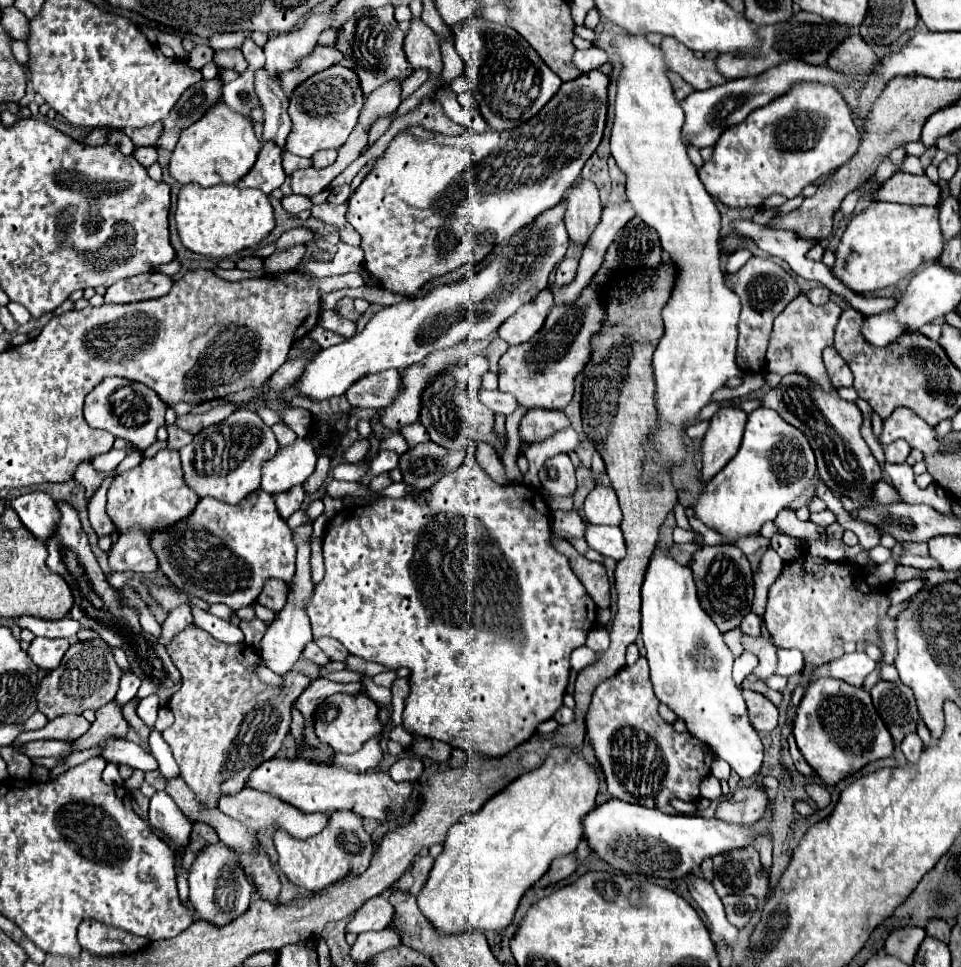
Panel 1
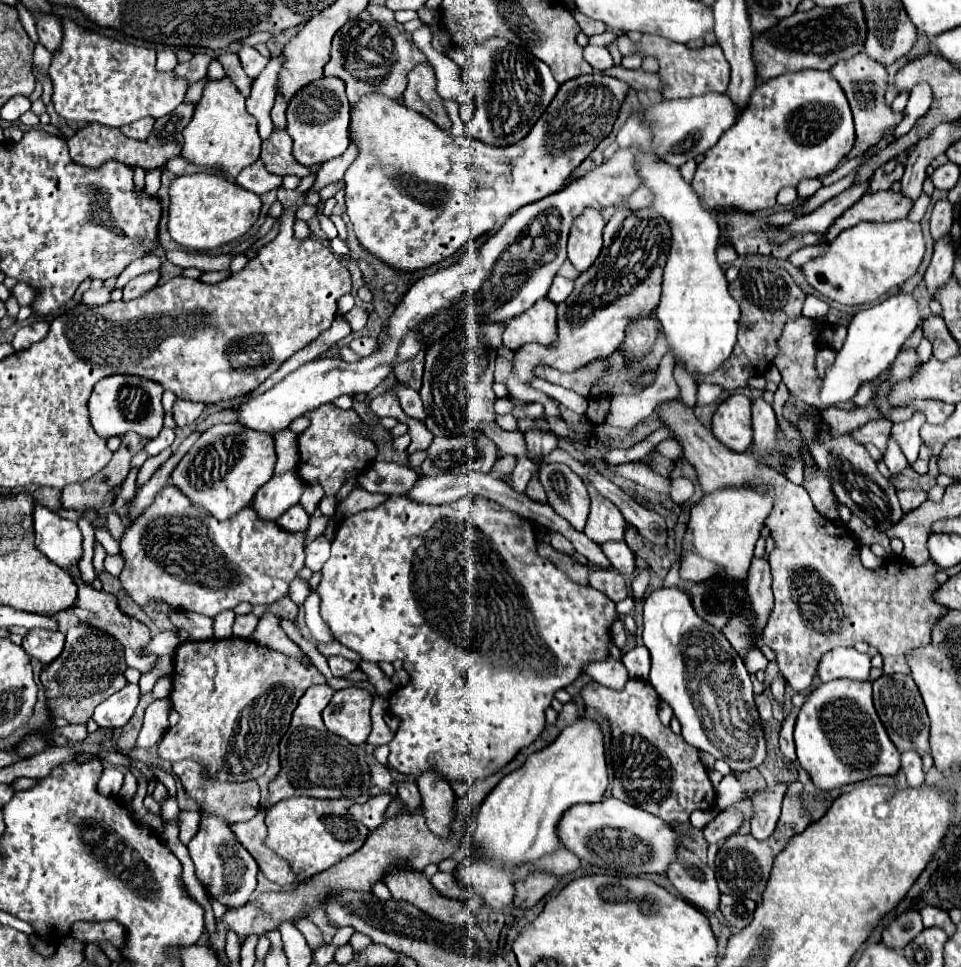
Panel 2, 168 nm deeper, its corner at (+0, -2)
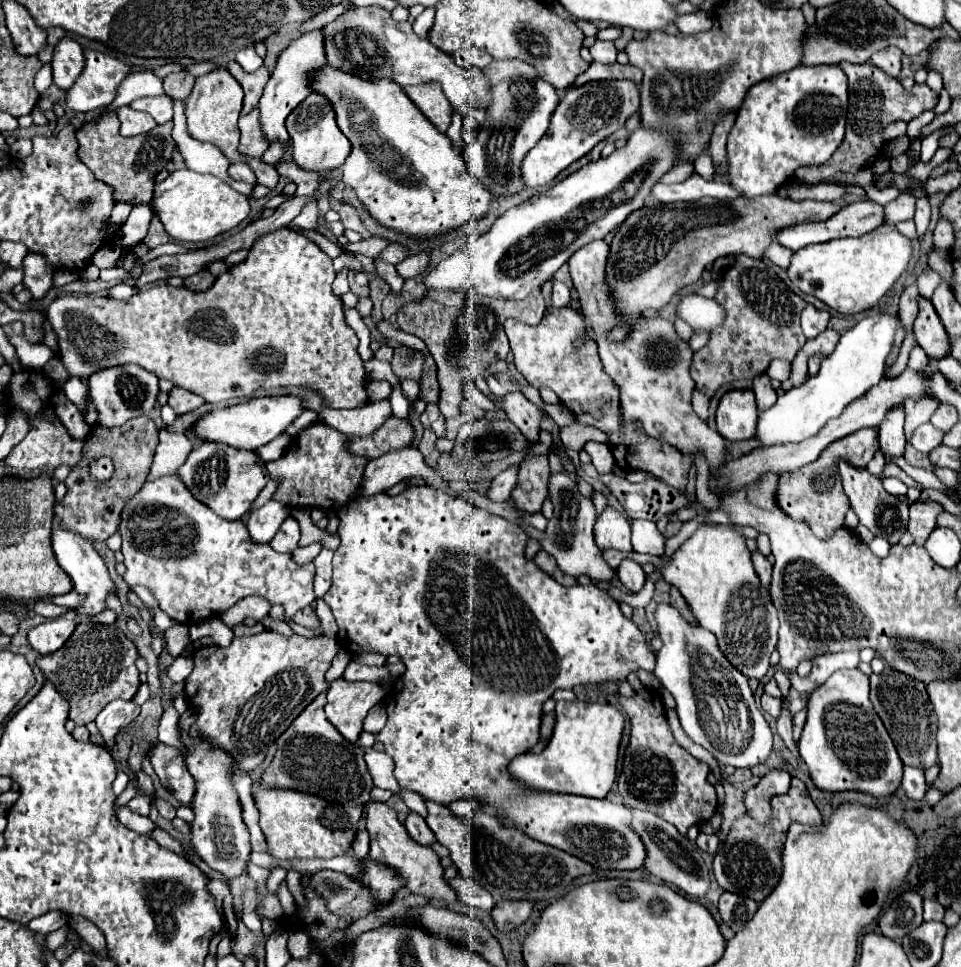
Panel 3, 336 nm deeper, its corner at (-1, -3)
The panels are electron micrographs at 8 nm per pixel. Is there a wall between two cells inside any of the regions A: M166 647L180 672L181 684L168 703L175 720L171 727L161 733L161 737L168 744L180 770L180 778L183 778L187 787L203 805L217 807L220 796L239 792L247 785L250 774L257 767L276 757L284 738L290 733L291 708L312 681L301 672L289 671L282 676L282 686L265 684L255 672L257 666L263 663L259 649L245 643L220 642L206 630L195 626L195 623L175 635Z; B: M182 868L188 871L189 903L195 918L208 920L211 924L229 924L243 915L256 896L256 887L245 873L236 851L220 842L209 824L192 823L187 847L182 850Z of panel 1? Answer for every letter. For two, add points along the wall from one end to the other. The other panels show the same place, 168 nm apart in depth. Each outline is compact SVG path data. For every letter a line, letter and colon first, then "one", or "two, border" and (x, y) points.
A: one
B: two, border (219, 842), (208, 843), (194, 857), (190, 863), (189, 871)

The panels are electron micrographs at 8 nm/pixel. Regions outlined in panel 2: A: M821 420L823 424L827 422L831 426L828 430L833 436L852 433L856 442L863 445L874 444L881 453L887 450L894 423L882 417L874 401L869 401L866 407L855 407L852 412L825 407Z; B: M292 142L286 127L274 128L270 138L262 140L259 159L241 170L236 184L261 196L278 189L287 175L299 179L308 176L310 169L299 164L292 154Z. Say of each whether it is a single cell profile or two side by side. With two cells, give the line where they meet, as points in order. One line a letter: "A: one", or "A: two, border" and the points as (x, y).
A: two, border (882, 417), (871, 419), (851, 432)
B: two, border (261, 157), (263, 165), (267, 169), (282, 177)

